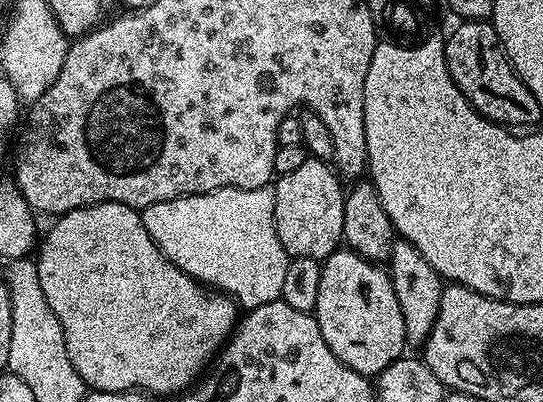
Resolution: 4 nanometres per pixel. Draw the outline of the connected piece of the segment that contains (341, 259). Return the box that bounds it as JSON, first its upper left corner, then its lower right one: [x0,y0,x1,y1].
[315,249,406,377]

